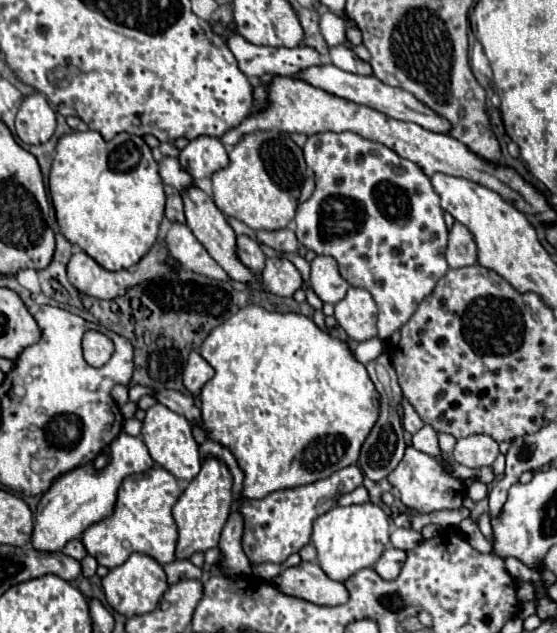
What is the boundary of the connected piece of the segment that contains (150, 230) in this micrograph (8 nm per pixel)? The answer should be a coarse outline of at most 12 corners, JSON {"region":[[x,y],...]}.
{"region":[[60,137],[62,235],[108,271],[158,239],[164,183],[142,137]]}

